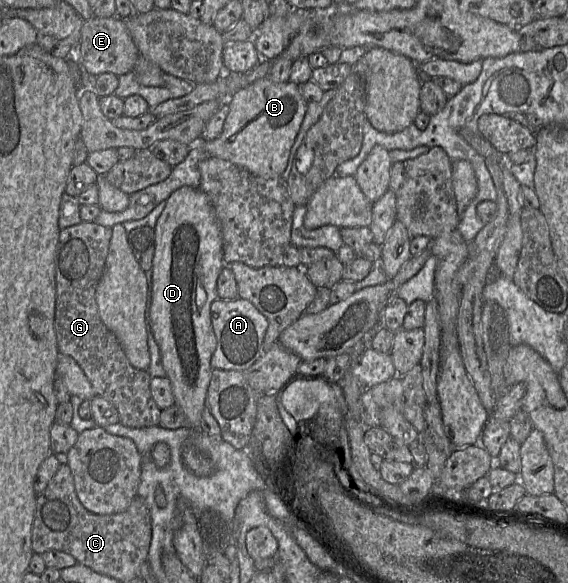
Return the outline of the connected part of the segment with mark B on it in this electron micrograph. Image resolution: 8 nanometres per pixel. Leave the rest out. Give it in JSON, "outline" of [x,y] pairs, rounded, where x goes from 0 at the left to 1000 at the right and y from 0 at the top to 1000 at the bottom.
{"outline":[[[472,132],[454,136],[408,163],[389,232],[371,242],[354,242],[354,250],[370,268],[408,278],[451,302],[493,305],[505,286],[512,254],[540,190],[540,178],[528,161],[526,146],[511,139],[486,142]]]}

